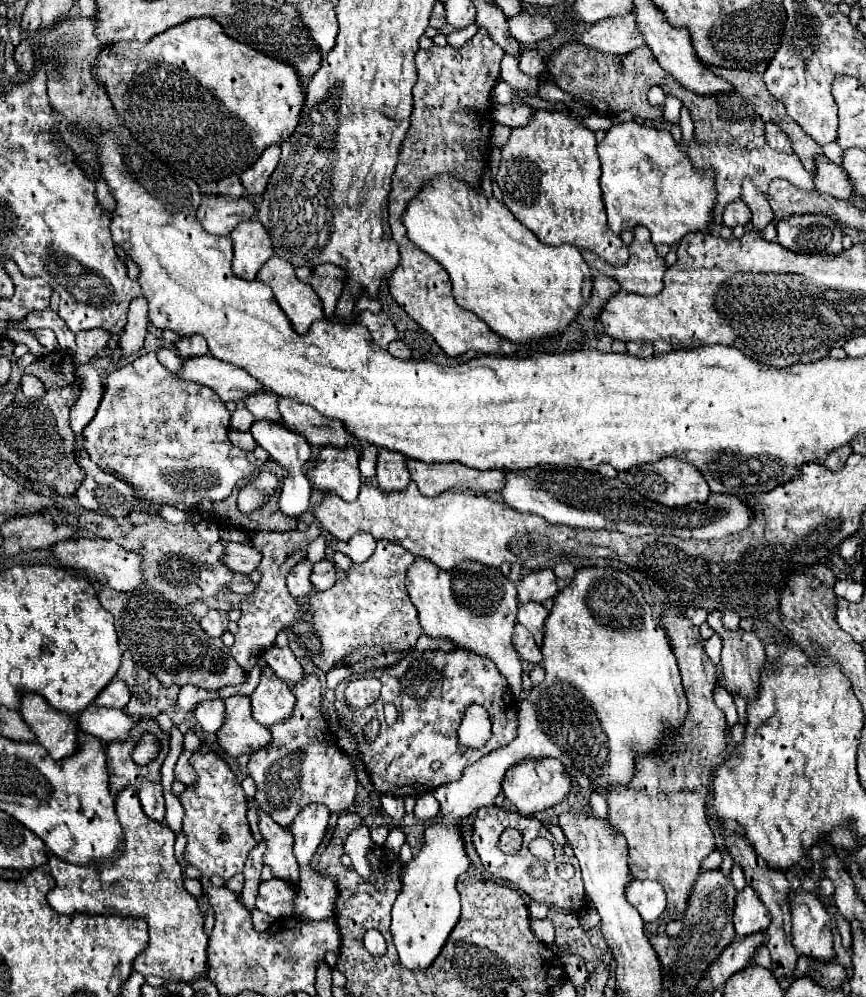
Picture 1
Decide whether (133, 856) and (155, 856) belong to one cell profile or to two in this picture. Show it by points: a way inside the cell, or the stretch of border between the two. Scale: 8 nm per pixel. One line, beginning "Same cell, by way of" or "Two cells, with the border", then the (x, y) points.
Same cell, by way of (146, 858)

